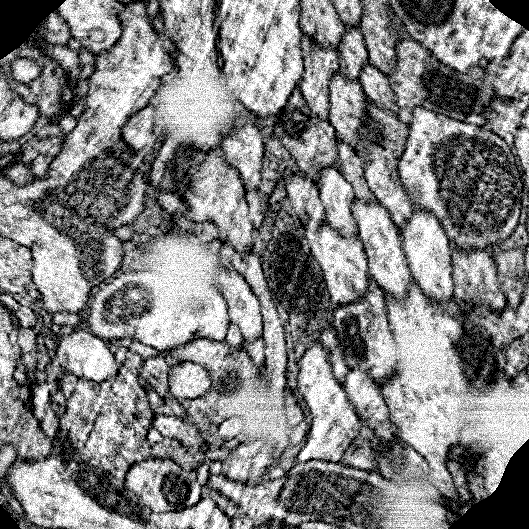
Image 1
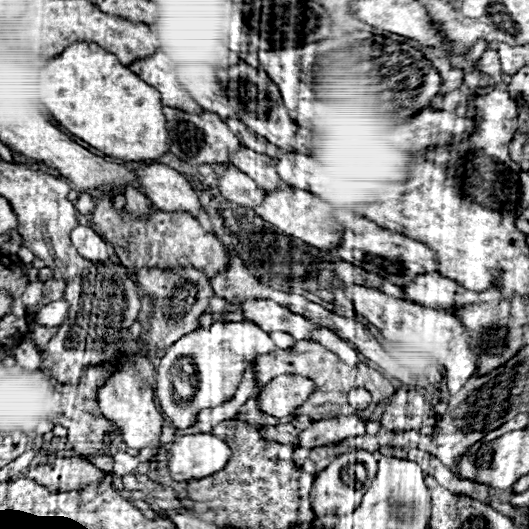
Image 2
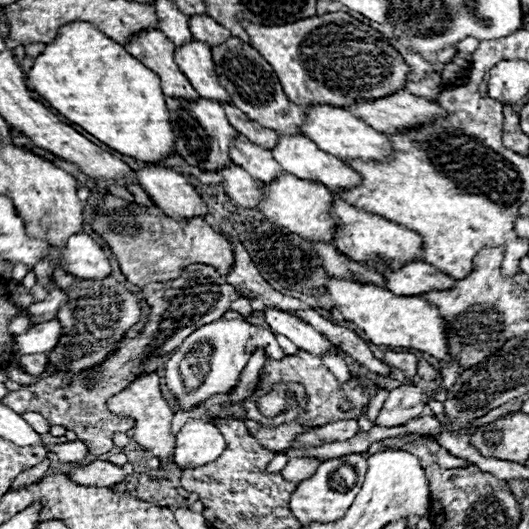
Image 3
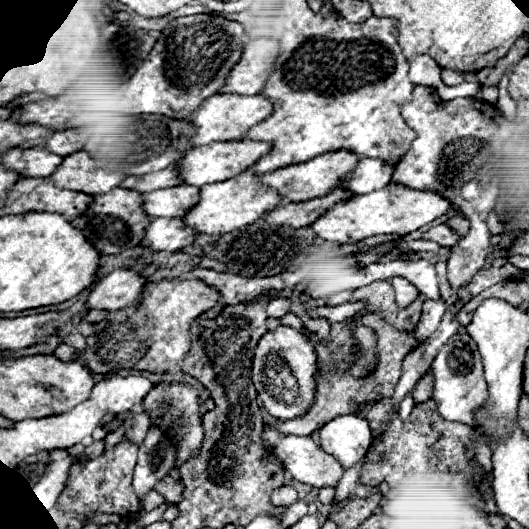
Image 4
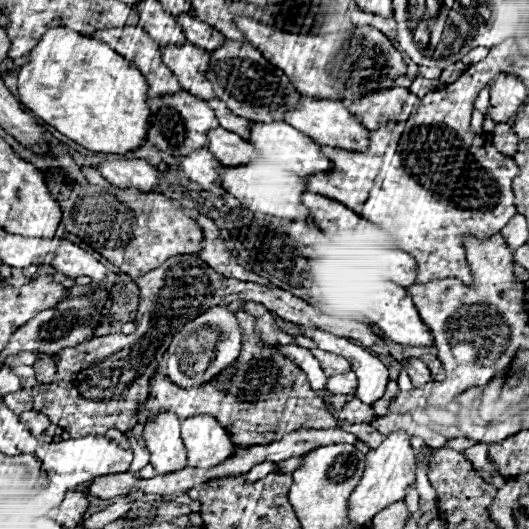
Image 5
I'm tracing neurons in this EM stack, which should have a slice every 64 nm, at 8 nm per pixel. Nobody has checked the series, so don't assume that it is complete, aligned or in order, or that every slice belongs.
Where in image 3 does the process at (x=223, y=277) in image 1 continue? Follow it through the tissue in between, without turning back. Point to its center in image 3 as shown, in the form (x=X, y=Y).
(x=306, y=338)

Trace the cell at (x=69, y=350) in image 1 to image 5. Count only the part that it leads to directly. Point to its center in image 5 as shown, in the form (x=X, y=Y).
(x=208, y=444)

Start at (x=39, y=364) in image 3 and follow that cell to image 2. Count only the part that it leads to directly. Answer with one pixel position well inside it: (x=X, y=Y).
(x=42, y=336)

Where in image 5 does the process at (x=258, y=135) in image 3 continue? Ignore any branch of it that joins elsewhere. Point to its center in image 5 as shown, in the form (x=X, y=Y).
(x=230, y=122)

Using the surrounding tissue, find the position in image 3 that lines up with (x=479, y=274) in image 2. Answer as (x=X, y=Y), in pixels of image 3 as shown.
(x=474, y=263)

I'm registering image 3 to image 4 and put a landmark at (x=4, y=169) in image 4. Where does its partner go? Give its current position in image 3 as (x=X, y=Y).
(x=141, y=3)

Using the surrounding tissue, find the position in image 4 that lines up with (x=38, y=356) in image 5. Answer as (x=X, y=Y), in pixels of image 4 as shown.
(x=164, y=487)

